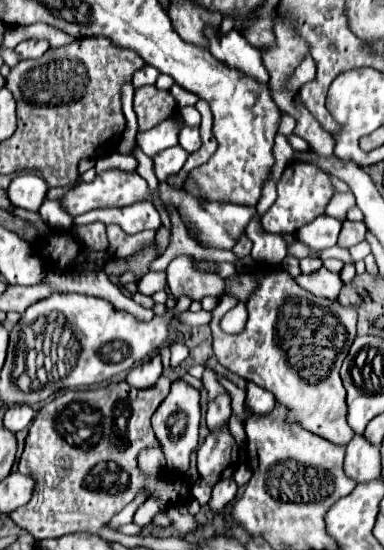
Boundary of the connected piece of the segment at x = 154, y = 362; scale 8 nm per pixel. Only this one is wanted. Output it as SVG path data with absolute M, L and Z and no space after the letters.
M152 356L142 366L132 368L126 376L126 382L138 390L144 390L144 388L152 388L156 384L156 380L160 378L160 374L162 374L160 356Z

